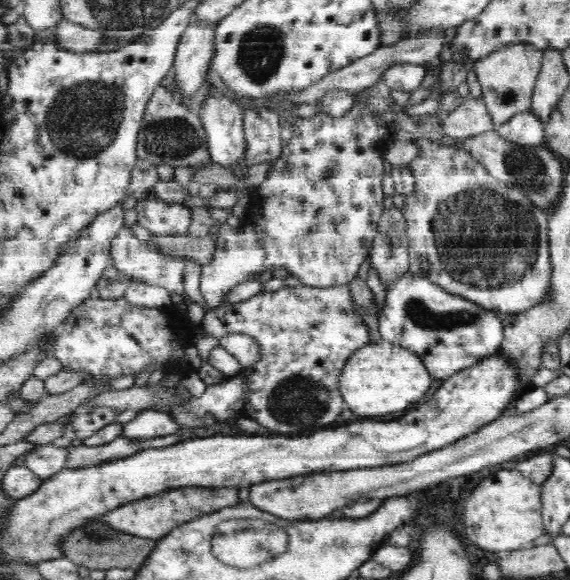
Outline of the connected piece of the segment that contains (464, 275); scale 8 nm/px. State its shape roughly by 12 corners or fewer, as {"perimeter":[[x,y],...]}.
{"perimeter":[[426,138],[408,271],[499,315],[545,300],[547,213]]}

